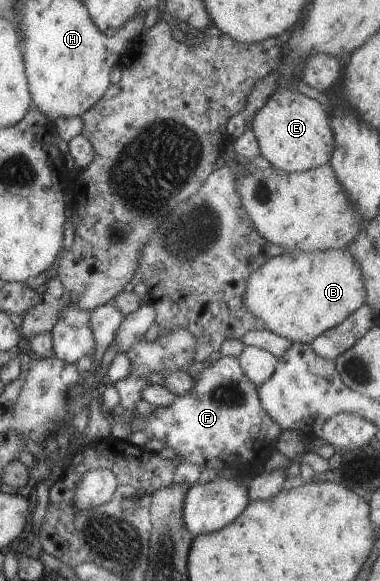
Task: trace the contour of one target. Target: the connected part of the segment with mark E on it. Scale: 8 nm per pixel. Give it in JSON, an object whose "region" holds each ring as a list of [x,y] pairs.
{"region":[[[292,89],[272,92],[265,104],[255,111],[250,122],[259,154],[271,165],[285,172],[301,172],[329,163],[334,147],[329,112],[319,101]]]}

